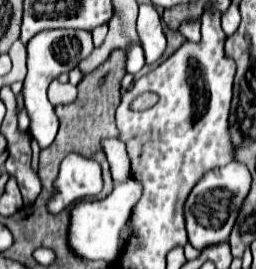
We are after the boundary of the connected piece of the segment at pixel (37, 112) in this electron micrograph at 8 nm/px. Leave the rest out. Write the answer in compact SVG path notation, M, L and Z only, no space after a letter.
M49 29L39 31L29 43L27 43L27 77L23 81L23 101L25 109L31 117L31 137L37 139L41 149L49 147L55 139L59 129L59 119L55 115L55 107L47 99L47 89L53 79L57 79L61 73L69 73L77 67L79 61L83 61L93 51L93 41L89 31L77 31L77 29Z

